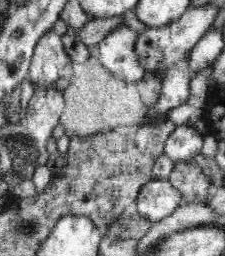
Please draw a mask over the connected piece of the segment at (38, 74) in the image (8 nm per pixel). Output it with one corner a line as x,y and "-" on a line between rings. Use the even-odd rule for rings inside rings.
50,29
37,39
28,79
37,86
54,86
63,91
72,77
72,64
61,36

